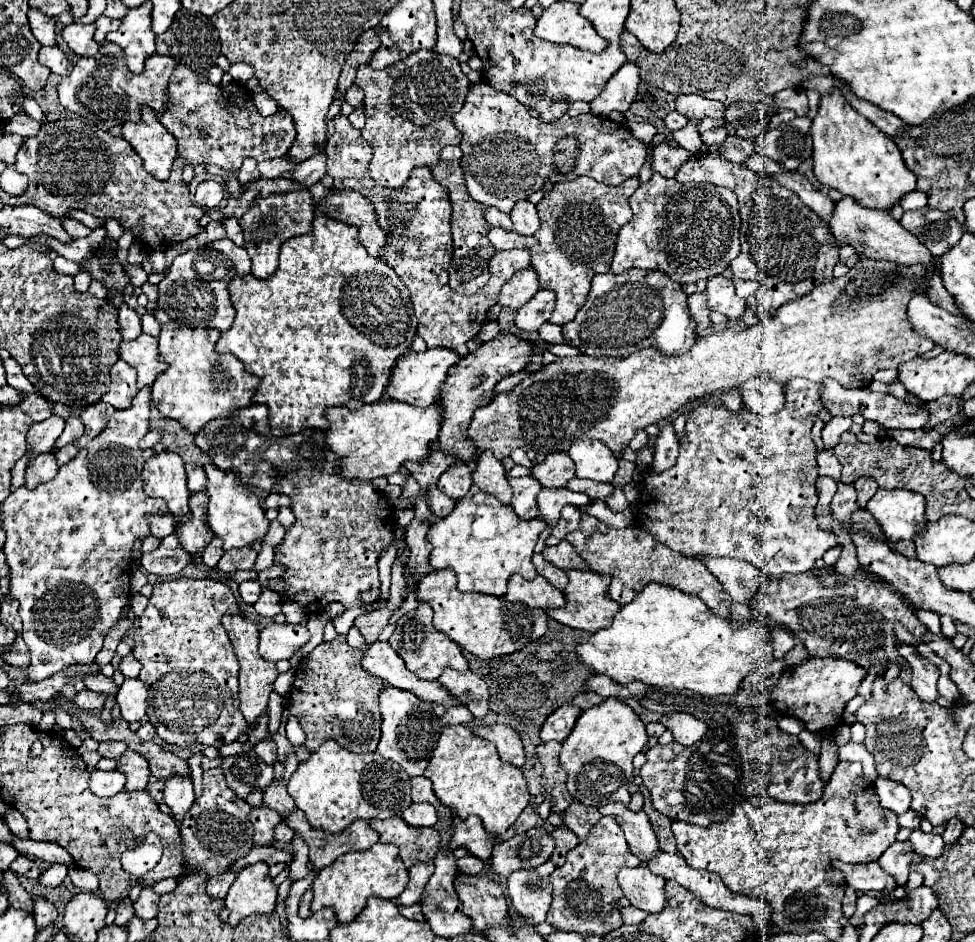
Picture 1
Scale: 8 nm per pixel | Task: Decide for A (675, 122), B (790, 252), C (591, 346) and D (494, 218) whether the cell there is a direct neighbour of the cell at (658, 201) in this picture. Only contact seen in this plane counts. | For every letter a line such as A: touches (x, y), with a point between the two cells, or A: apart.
A: apart
B: touches (737, 207)
C: touches (650, 269)
D: apart

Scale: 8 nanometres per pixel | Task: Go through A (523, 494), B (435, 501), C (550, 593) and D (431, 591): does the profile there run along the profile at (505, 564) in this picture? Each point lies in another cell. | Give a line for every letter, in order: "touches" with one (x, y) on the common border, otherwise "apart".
A: touches (519, 516)
B: touches (451, 511)
C: touches (521, 576)
D: touches (466, 591)

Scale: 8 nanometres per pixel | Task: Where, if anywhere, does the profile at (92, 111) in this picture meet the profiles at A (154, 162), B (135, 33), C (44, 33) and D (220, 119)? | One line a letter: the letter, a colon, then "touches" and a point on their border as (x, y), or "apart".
A: touches (140, 114)
B: touches (124, 58)
C: apart
D: touches (167, 90)

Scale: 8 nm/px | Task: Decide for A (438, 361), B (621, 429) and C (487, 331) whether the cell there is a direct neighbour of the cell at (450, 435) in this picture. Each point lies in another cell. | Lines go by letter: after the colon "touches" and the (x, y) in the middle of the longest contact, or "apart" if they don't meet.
A: touches (445, 378)
B: touches (471, 419)
C: touches (492, 338)

